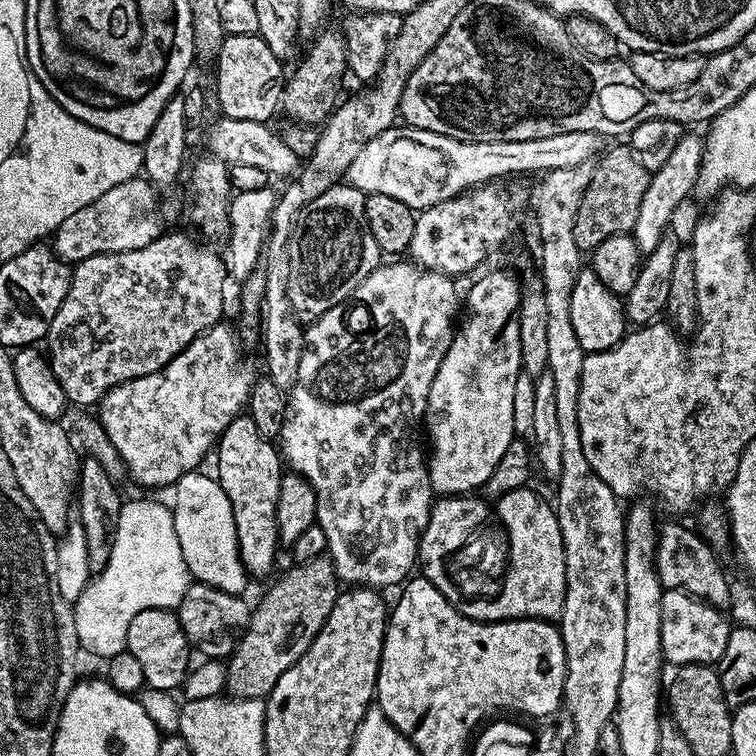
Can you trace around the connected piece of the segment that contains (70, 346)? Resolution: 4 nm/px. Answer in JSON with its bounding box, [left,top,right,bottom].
[46,232,226,406]

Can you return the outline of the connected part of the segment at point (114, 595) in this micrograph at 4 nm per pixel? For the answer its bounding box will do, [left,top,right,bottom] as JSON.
[74,499,189,658]

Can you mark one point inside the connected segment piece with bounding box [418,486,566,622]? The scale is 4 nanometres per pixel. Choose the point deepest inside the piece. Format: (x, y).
(536, 589)

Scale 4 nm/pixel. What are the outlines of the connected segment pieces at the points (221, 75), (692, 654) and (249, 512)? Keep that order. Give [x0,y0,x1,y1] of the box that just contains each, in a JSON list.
[[214,34,286,123],[662,588,733,666],[214,414,282,578]]

